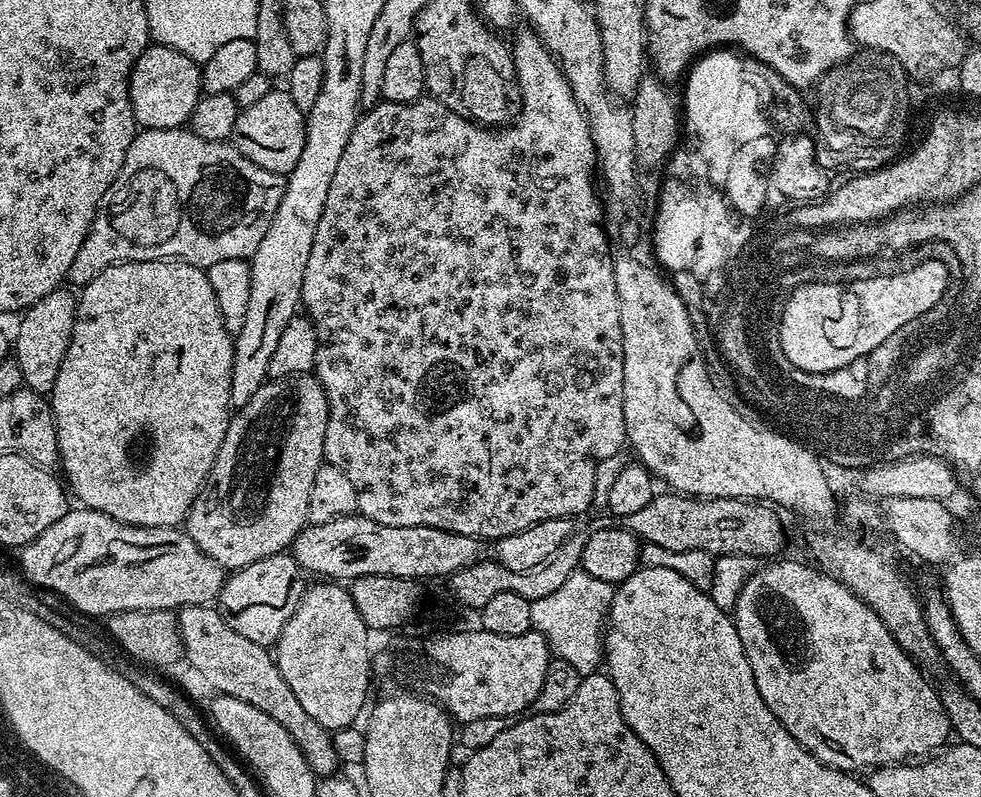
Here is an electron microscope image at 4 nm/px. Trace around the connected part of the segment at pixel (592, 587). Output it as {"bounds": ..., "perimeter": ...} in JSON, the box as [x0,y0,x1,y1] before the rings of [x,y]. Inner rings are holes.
{"bounds":[530,570,616,678],"perimeter":[[[577,570],[546,598],[532,601],[530,622],[533,629],[542,634],[548,644],[549,653],[562,662],[570,662],[581,678],[597,671],[604,659],[602,629],[606,624],[606,613],[616,588],[610,582],[602,582],[582,570]]]}

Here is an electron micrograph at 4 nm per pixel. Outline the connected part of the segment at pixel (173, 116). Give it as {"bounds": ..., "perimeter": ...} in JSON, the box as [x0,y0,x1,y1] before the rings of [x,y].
{"bounds":[128,43,202,130],"perimeter":[[[158,43],[149,46],[138,62],[134,62],[128,83],[130,106],[137,125],[141,129],[154,130],[185,127],[191,121],[194,106],[202,95],[200,70],[201,65],[197,61],[186,58],[186,54],[178,50]]]}

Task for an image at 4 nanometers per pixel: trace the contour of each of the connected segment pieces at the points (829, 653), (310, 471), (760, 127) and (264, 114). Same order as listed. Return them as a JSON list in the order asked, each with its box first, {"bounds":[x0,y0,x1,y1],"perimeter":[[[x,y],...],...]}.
[{"bounds":[734,558,950,774],"perimeter":[[[776,558],[765,566],[757,567],[756,571],[749,576],[748,580],[742,586],[742,590],[736,596],[736,607],[734,609],[734,619],[736,622],[736,629],[738,630],[738,638],[742,638],[742,646],[746,650],[746,658],[750,662],[750,670],[754,674],[754,682],[758,682],[758,694],[762,694],[762,702],[766,702],[766,706],[770,710],[770,714],[774,714],[774,718],[778,718],[778,722],[782,727],[790,733],[795,740],[799,742],[803,748],[806,749],[808,753],[811,754],[815,760],[820,761],[821,764],[830,766],[831,768],[836,768],[839,772],[846,772],[849,774],[860,774],[863,768],[868,768],[867,770],[875,770],[877,768],[883,768],[885,764],[898,764],[901,762],[911,761],[913,758],[924,758],[929,754],[935,753],[937,750],[945,747],[950,740],[950,729],[948,727],[948,715],[946,710],[942,706],[940,701],[939,691],[934,687],[931,688],[928,685],[928,680],[923,676],[921,669],[917,666],[915,661],[912,661],[910,657],[905,654],[901,648],[898,646],[898,642],[894,642],[894,638],[880,618],[874,614],[872,607],[865,603],[864,600],[859,600],[859,598],[852,593],[845,584],[841,584],[840,581],[833,579],[832,576],[827,576],[824,572],[821,572],[819,568],[813,566],[811,563],[803,564],[800,560],[780,560],[784,558]]]},{"bounds":[186,374,328,570],"perimeter":[[[314,374],[303,376],[287,376],[285,380],[269,379],[261,386],[260,392],[246,402],[244,408],[239,409],[229,419],[226,438],[222,440],[222,446],[218,450],[218,458],[214,460],[214,466],[206,478],[206,482],[200,487],[200,493],[194,498],[194,502],[188,511],[186,531],[188,536],[216,564],[225,570],[235,570],[250,566],[250,562],[258,562],[258,558],[273,556],[279,552],[291,549],[296,535],[308,524],[308,511],[310,510],[310,486],[314,486],[314,478],[318,475],[320,467],[326,463],[324,458],[324,439],[326,438],[326,422],[328,421],[328,399],[326,390],[321,386],[320,380]]]},{"bounds":[682,48,779,150],"perimeter":[[[719,48],[710,51],[699,57],[690,67],[686,74],[684,82],[684,104],[682,100],[683,124],[682,134],[690,138],[708,138],[715,144],[714,136],[723,136],[738,150],[750,144],[750,142],[762,137],[770,136],[773,131],[779,127],[776,120],[766,118],[768,110],[774,110],[774,104],[770,104],[770,84],[766,78],[758,76],[759,70],[756,70],[752,64],[738,60],[738,52],[728,49]]]},{"bounds":[230,90,306,174],"perimeter":[[[273,90],[266,98],[254,102],[254,106],[243,109],[232,131],[230,140],[236,149],[254,166],[262,166],[262,170],[287,174],[298,166],[298,158],[302,158],[302,146],[306,146],[306,113],[294,106],[294,98],[290,98],[287,90]]]}]

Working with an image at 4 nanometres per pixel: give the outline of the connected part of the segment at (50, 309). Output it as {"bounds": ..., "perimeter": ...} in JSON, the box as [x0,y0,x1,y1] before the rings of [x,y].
{"bounds":[14,290,77,393],"perimeter":[[[57,290],[46,294],[46,298],[38,298],[38,302],[24,309],[19,317],[20,329],[16,336],[14,332],[14,359],[22,370],[25,385],[33,392],[51,393],[58,378],[58,370],[62,366],[62,358],[66,358],[66,350],[70,346],[76,321],[77,297],[64,291]]]}

